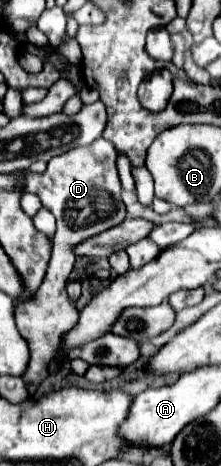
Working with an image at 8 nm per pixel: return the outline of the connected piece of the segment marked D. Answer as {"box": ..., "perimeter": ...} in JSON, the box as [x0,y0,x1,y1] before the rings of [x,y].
{"box":[16,139,126,385],"perimeter":[[[98,139],[86,147],[76,147],[50,159],[44,173],[26,171],[26,191],[36,193],[42,205],[56,217],[56,235],[52,237],[52,257],[38,293],[16,307],[16,327],[28,341],[30,361],[22,375],[26,383],[40,385],[50,373],[48,367],[62,349],[64,335],[78,323],[78,309],[66,295],[66,281],[74,269],[74,247],[98,233],[104,233],[126,219],[126,207],[120,199],[120,179],[116,171],[116,147]]]}

